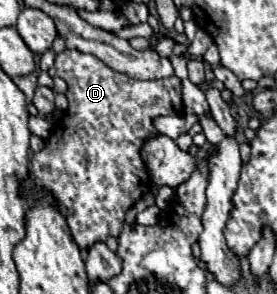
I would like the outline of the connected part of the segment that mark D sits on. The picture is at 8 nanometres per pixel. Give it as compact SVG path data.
M62 51L56 55L56 61L50 69L50 75L62 77L68 83L66 99L68 109L58 125L58 133L52 131L42 151L34 153L30 159L30 173L34 185L38 189L48 191L56 199L58 211L66 217L68 231L80 249L90 249L98 241L106 241L108 237L120 237L124 227L124 215L128 209L140 201L144 193L150 191L150 179L142 161L142 147L148 139L156 137L158 131L154 127L154 119L162 115L182 115L182 81L172 75L168 79L152 79L138 81L126 73L118 73L102 63L94 55L86 55L80 51Z

